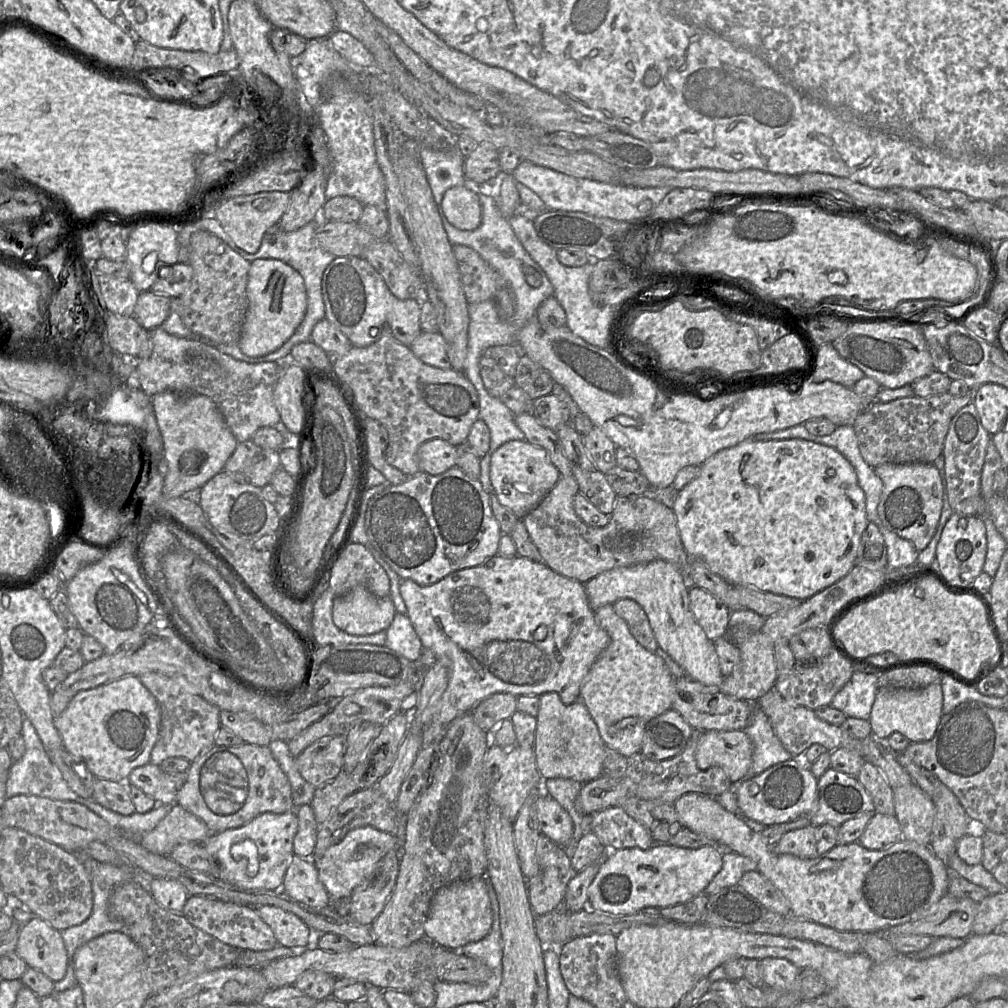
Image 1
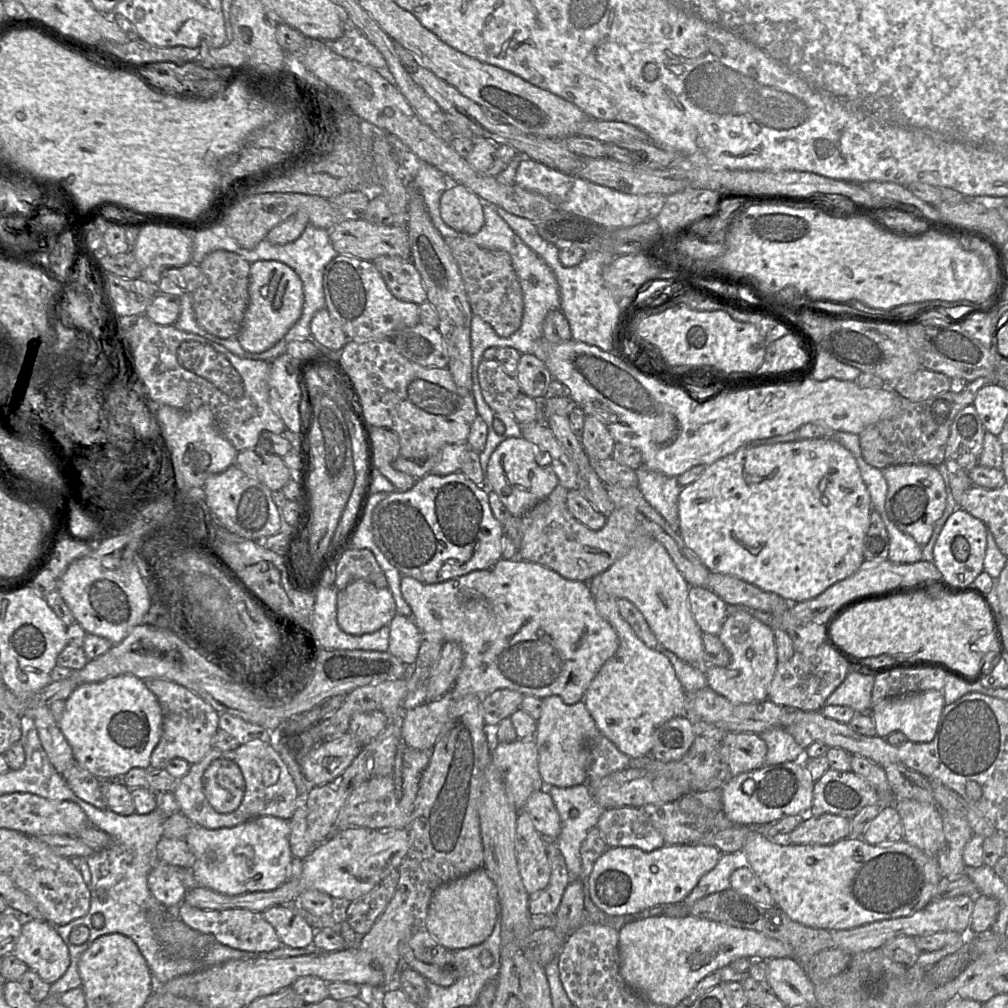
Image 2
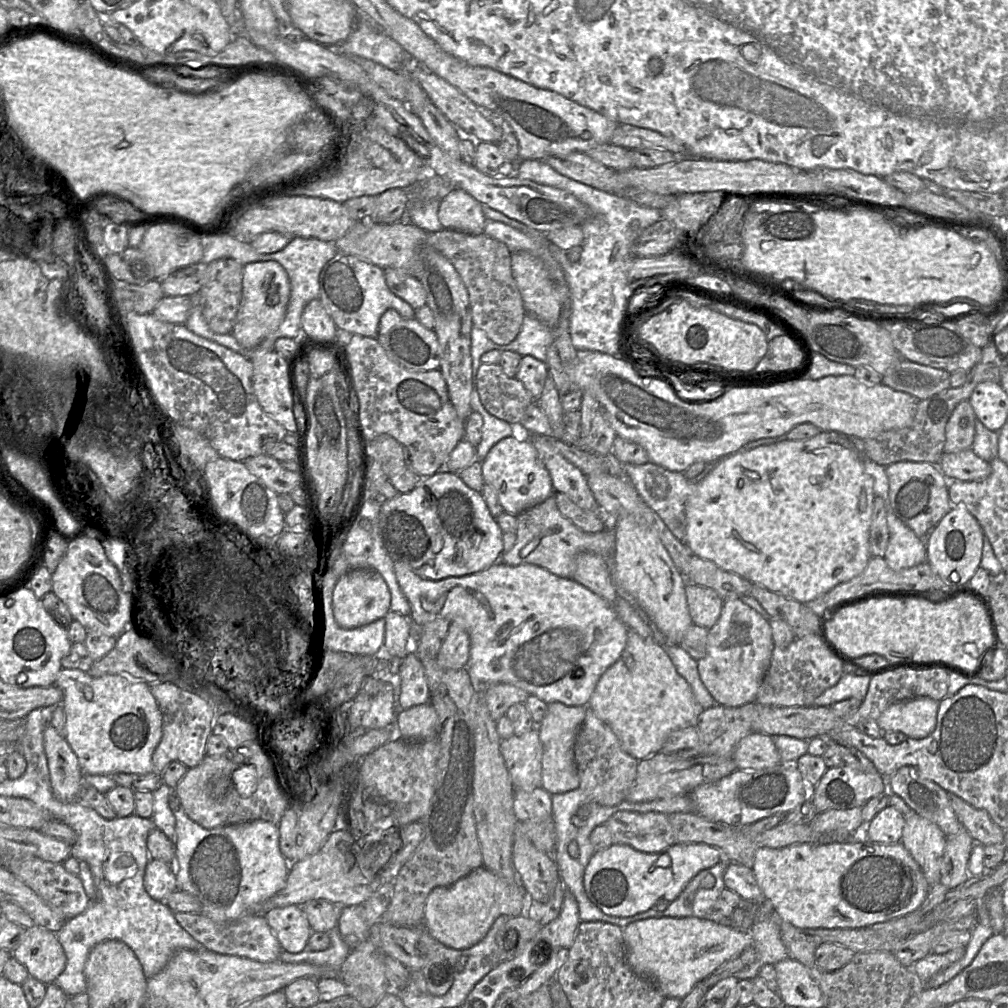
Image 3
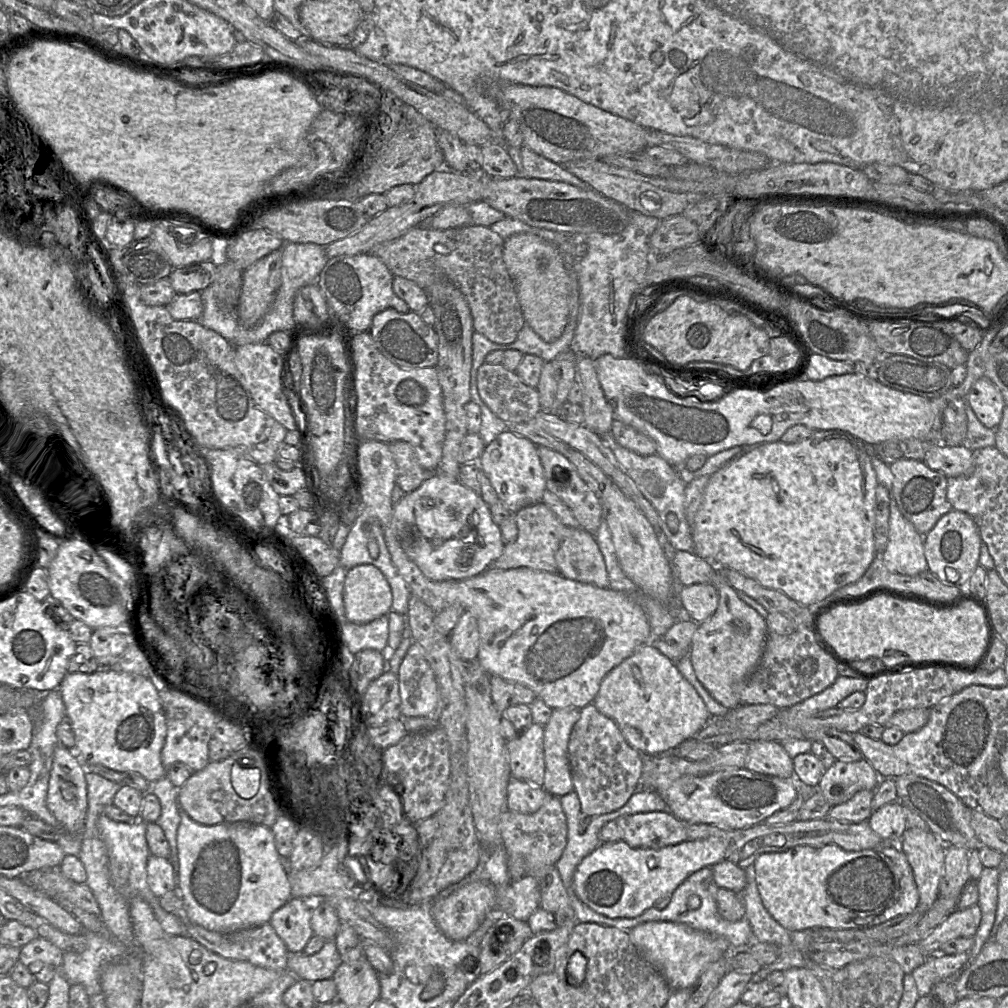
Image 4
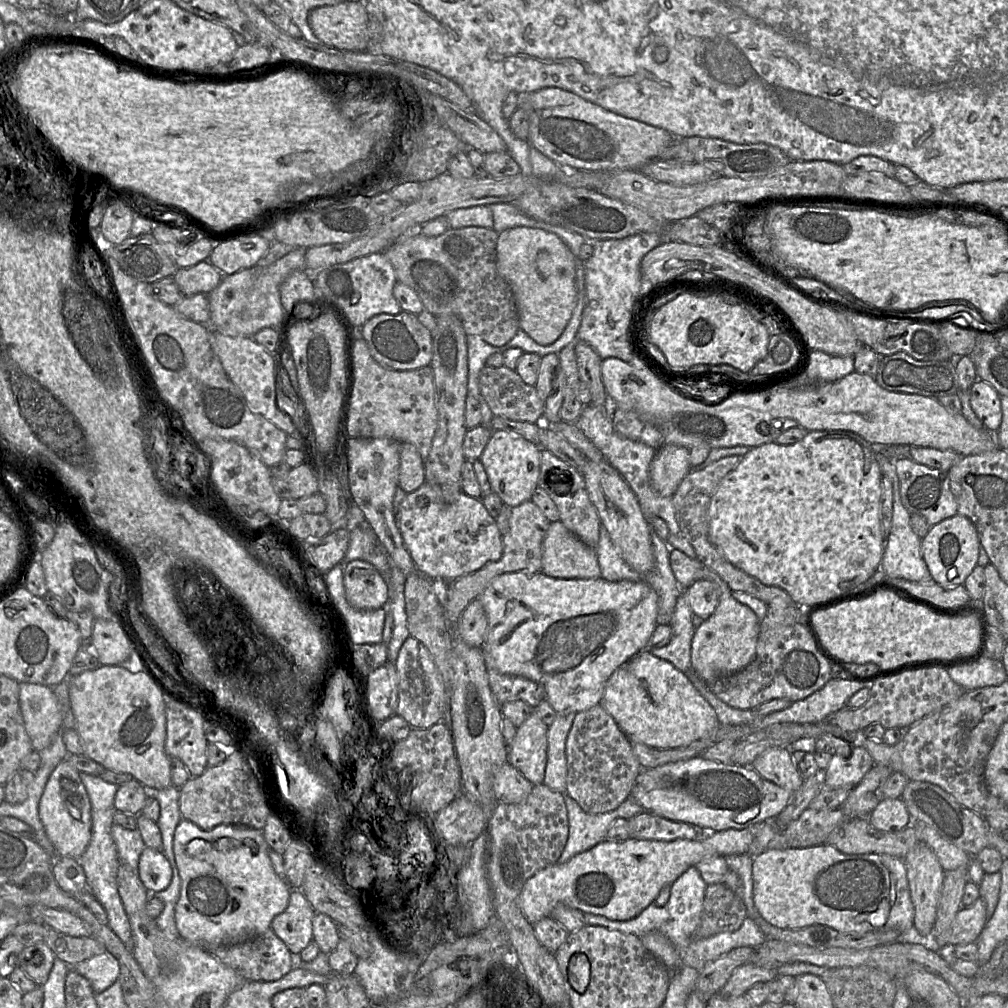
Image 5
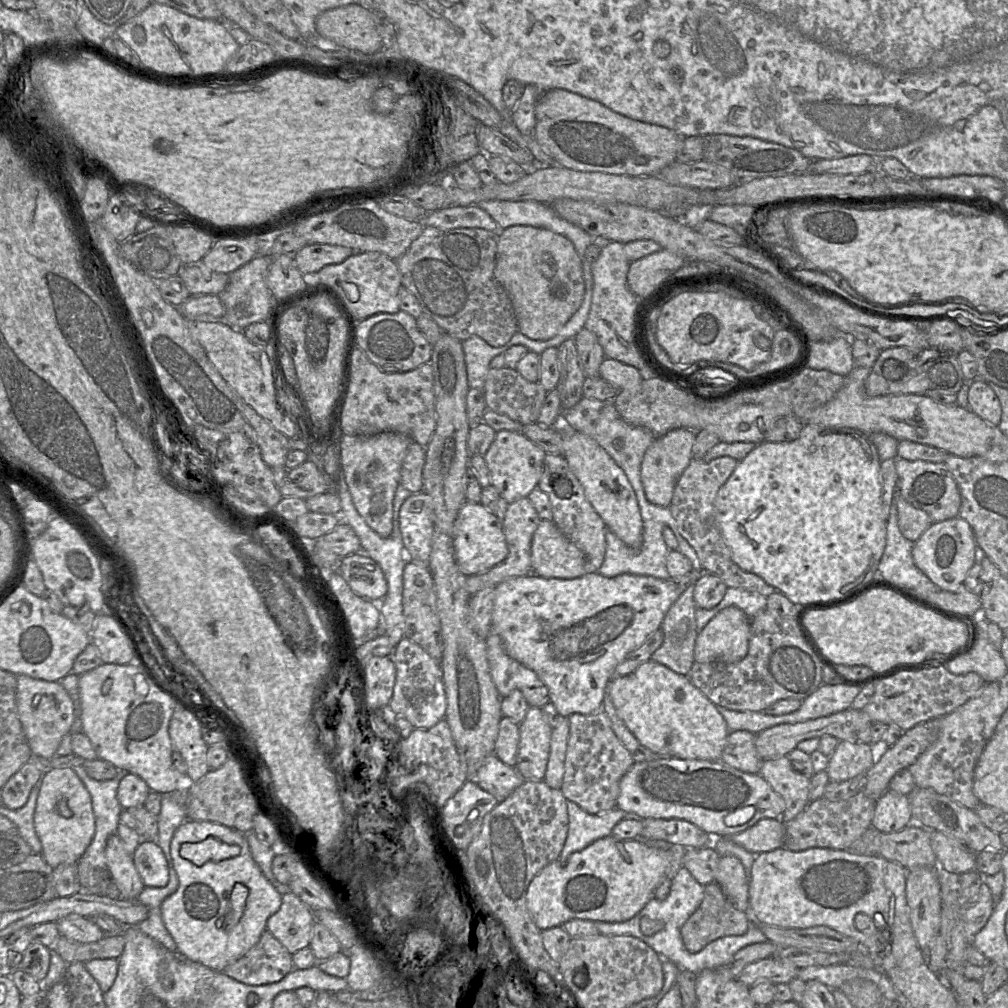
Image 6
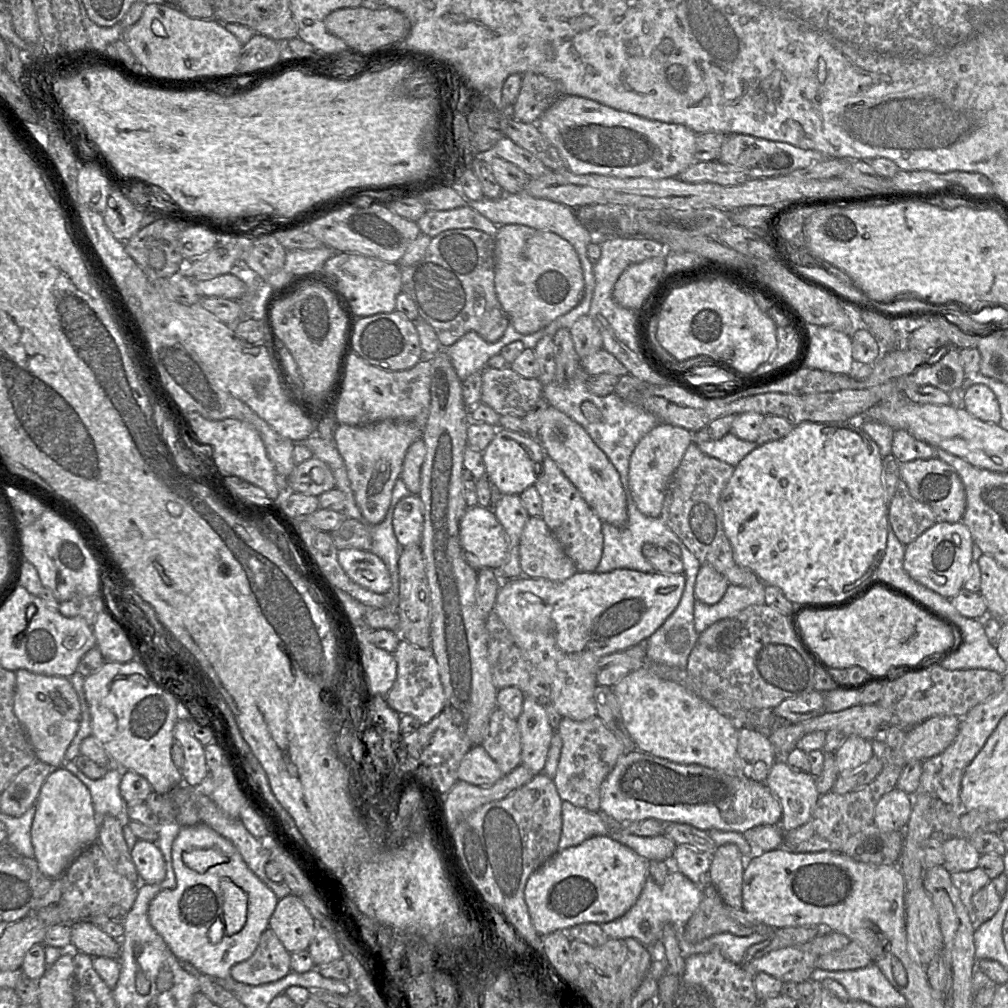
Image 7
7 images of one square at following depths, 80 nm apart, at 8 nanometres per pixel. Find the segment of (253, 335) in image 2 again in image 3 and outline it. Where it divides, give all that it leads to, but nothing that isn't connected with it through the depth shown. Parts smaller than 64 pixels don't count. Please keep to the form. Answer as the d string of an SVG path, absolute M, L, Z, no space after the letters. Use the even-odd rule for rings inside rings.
M260 261L243 266L242 298L232 335L244 348L255 348L281 324L290 297L285 269L276 261Z

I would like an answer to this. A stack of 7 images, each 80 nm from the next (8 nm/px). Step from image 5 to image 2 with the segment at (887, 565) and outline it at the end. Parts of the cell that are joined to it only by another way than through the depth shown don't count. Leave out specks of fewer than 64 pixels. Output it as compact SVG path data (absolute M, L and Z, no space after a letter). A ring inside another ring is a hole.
M888 516L881 518L889 537L888 560L896 564L911 564L922 560L922 547L914 538L901 532Z

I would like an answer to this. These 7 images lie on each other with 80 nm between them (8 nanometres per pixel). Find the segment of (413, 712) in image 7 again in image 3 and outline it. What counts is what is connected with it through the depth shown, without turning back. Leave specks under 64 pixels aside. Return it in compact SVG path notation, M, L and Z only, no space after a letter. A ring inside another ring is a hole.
M409 651L402 659L399 676L401 682L399 709L406 710L430 702L425 668L414 651Z

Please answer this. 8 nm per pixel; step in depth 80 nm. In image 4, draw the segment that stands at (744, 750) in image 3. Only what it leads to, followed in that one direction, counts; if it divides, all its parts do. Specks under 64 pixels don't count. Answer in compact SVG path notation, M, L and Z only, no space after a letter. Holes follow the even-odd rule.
M755 740L750 742L744 767L755 773L782 779L794 778L793 759L782 744L776 741Z

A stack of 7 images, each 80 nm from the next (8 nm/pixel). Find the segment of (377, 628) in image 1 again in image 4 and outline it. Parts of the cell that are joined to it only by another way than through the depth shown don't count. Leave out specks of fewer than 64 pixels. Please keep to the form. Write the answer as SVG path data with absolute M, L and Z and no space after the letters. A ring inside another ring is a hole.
M360 564L346 571L343 601L346 618L364 624L391 611L392 593L378 568Z

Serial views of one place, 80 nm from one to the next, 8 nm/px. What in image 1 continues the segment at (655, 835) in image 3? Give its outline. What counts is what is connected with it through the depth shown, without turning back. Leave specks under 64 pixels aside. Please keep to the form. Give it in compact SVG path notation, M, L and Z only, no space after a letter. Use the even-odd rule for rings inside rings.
M619 805L605 808L588 817L587 830L598 837L606 850L633 847L649 849L655 844L648 830Z

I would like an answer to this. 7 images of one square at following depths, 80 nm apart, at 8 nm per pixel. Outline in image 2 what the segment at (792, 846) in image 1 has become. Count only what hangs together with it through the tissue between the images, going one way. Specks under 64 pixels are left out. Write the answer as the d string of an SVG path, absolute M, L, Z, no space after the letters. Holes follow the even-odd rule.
M834 814L808 815L787 835L787 842L799 845L830 845L850 837L850 819Z

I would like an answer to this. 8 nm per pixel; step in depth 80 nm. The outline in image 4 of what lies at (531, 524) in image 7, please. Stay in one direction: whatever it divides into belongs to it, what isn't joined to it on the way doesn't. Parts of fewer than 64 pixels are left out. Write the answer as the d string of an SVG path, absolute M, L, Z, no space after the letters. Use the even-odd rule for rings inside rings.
M564 528L555 560L557 572L562 576L600 588L609 587L605 561L596 537L583 528Z

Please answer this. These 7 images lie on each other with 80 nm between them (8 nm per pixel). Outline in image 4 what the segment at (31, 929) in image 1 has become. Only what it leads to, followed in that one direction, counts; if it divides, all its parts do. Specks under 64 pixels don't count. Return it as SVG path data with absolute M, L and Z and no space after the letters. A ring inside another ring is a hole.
M38 936L20 948L19 961L28 968L35 981L48 984L62 968L63 952Z

